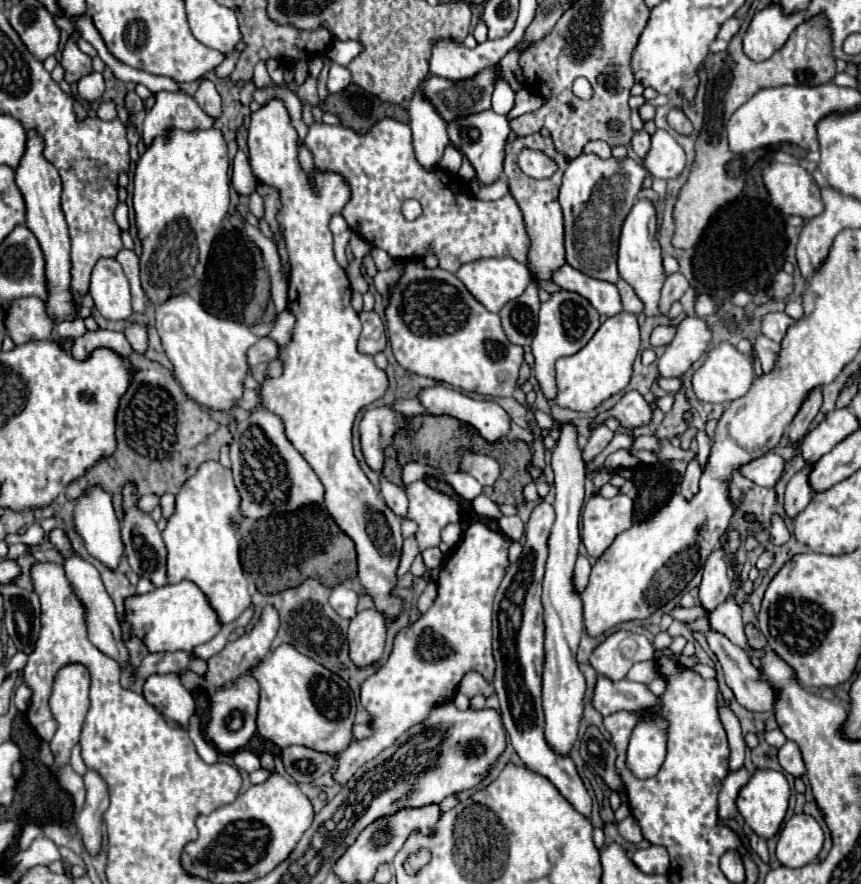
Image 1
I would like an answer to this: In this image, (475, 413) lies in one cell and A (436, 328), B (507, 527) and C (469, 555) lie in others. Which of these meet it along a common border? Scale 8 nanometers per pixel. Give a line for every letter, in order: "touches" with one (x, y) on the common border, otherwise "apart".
A: touches (465, 392)
B: apart
C: apart

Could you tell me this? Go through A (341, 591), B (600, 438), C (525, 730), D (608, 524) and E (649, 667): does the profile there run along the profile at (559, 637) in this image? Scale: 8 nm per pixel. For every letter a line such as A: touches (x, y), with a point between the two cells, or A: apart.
A: apart
B: touches (582, 456)
C: touches (543, 638)
D: touches (580, 519)
E: apart

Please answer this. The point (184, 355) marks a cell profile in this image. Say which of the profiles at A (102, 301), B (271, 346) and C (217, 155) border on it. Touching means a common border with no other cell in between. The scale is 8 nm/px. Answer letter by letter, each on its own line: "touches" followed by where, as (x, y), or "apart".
A: apart
B: touches (247, 356)
C: touches (172, 296)

